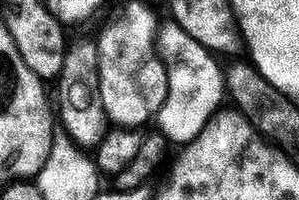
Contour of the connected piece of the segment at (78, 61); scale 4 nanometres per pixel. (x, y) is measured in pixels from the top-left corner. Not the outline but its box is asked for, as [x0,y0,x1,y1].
[57,37,109,148]

